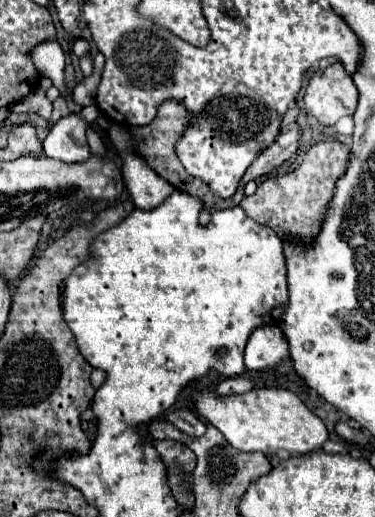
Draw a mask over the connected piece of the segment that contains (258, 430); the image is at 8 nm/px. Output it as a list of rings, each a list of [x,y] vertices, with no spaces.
[[[257,385],[247,393],[229,397],[219,397],[211,387],[195,389],[193,405],[199,417],[217,427],[235,449],[245,453],[261,451],[265,455],[273,455],[277,449],[285,449],[291,455],[305,455],[309,451],[321,449],[329,437],[325,423],[313,415],[295,393],[281,387]]]

